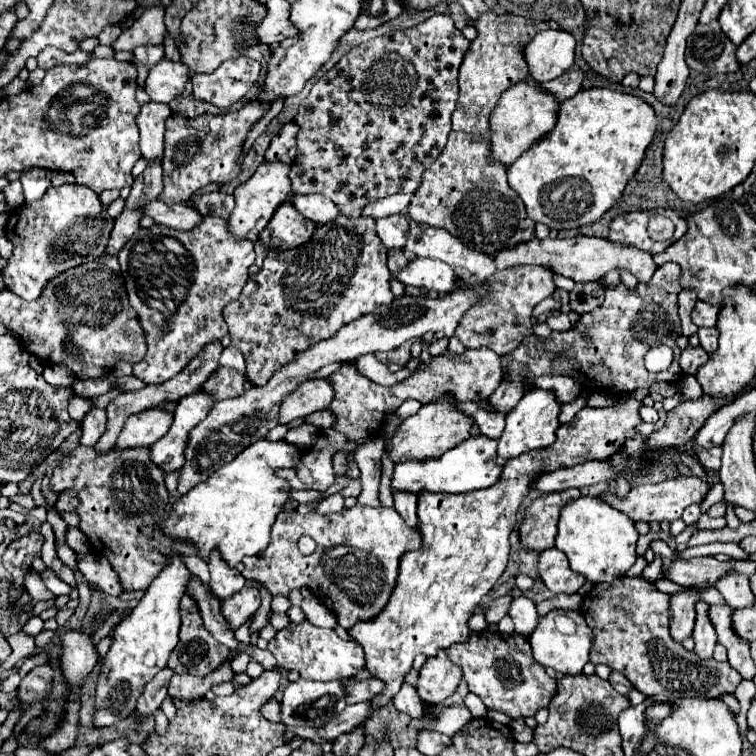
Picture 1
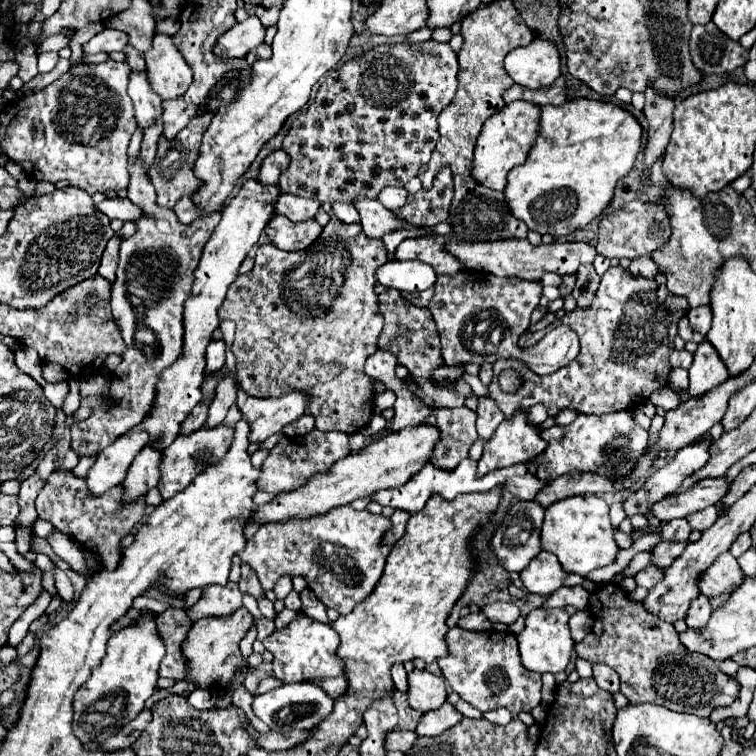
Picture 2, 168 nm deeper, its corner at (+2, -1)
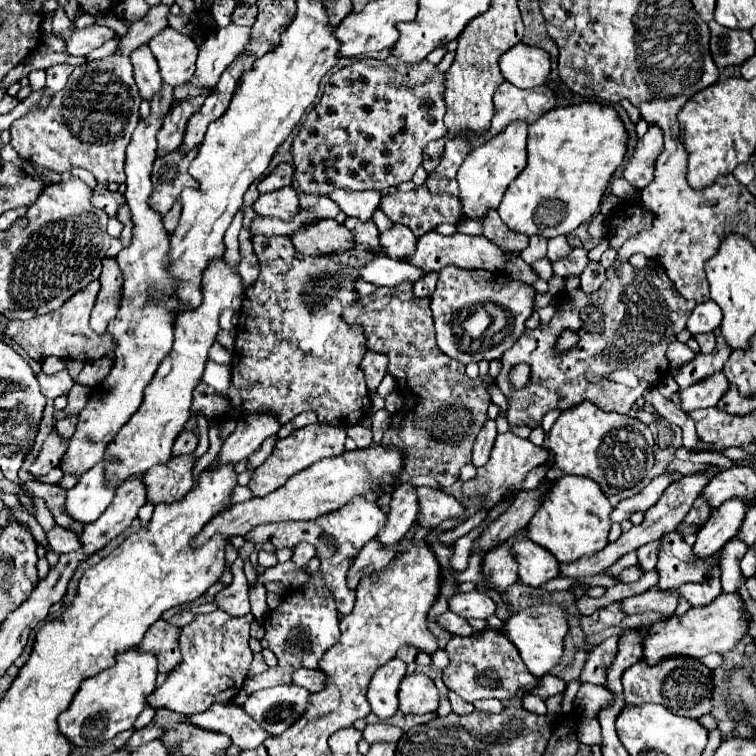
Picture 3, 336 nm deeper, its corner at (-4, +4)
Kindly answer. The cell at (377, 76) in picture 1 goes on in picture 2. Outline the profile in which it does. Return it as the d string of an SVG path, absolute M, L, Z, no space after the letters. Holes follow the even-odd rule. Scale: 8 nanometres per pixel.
M425 40L425 42L399 42L399 44L381 44L375 46L373 50L367 50L361 56L355 56L351 60L347 60L343 66L339 66L337 70L331 70L327 74L327 78L323 80L323 84L317 90L315 102L301 112L293 126L289 128L289 132L285 134L283 140L283 150L291 156L291 164L287 170L283 170L281 178L279 178L279 188L287 194L295 194L295 196L303 196L303 198L315 198L319 202L345 202L345 204L353 204L355 198L365 196L365 198L377 198L379 192L385 186L405 186L411 178L417 176L419 168L429 162L431 152L437 144L439 138L439 126L437 126L437 118L443 112L445 106L449 106L449 102L453 100L457 90L457 52L451 48L449 42L437 42L437 40Z

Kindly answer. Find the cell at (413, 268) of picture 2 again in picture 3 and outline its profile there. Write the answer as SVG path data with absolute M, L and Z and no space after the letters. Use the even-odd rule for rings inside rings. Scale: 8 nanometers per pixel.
M375 257L367 261L367 265L359 271L359 279L373 283L375 287L393 287L403 281L415 283L425 273L405 261L391 259L391 257Z

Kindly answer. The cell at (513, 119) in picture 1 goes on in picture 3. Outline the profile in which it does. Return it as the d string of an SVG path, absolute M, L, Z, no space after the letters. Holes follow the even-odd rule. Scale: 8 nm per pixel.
M515 121L507 129L503 129L503 133L489 139L483 147L473 149L469 157L463 161L463 165L457 171L457 183L463 215L467 219L483 219L491 209L499 207L503 193L527 163L525 141L527 141L527 125L523 121Z

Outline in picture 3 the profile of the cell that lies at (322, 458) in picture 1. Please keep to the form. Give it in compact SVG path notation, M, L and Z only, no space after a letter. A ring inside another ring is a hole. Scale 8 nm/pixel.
M315 423L315 425L309 425L309 427L303 427L295 433L291 433L289 437L285 439L279 439L275 443L275 449L273 453L269 455L269 459L259 465L255 471L253 471L253 477L249 481L249 489L253 493L253 497L263 497L263 495L269 495L271 491L279 489L291 475L311 467L315 461L323 459L323 457L335 457L339 453L345 451L345 439L347 439L347 433L343 427L331 427L331 425L321 425L321 423Z

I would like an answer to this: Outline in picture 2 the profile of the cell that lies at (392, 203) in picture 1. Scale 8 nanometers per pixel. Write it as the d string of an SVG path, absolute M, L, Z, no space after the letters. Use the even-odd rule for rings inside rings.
M335 202L335 204L333 204L333 212L335 212L335 216L337 216L341 222L347 222L347 224L359 222L359 220L361 220L359 214L357 214L357 208L355 208L353 204L341 204L341 202Z

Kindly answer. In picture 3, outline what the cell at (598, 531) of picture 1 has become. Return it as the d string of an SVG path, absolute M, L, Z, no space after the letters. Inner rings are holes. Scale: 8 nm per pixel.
M563 475L549 485L547 497L527 525L527 537L545 547L557 561L573 563L583 555L601 551L609 543L607 533L611 527L611 511L611 503L593 479Z

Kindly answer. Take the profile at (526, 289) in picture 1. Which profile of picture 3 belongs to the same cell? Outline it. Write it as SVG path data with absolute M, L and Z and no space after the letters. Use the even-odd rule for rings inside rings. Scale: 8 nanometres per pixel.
M453 265L445 267L439 273L437 289L431 297L431 311L433 311L433 319L435 319L439 349L465 365L471 361L479 363L483 359L487 359L487 361L499 359L523 335L525 321L533 313L533 297L535 297L535 291L531 285L527 285L523 281L509 281L503 275L503 271L491 273L491 271L467 271L467 269L459 269ZM469 319L475 319L475 325L469 325Z

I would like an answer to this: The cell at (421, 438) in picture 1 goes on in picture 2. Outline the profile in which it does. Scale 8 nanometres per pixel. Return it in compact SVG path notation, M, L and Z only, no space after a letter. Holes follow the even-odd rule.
M419 424L419 426L403 428L399 432L391 432L385 438L367 446L365 450L357 454L349 454L347 458L335 462L327 476L315 476L305 486L289 494L279 494L271 504L255 508L253 520L267 524L267 522L279 522L289 518L309 518L315 514L325 514L331 508L349 504L355 498L371 496L375 490L403 486L413 474L417 474L429 462L429 454L433 454L433 446L437 438L441 438L441 430L429 424Z

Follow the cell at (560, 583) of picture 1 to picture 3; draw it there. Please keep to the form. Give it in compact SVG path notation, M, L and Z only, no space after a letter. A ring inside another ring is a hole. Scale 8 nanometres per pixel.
M519 539L511 545L511 553L519 565L519 581L531 587L539 587L545 581L559 575L559 563L547 549L535 545L529 539Z

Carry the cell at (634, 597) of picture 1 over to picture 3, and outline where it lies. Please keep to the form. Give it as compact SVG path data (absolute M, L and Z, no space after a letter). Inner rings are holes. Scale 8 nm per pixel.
M691 657L665 659L655 667L649 667L647 663L639 661L623 673L623 689L625 699L631 705L659 703L681 717L699 719L711 709L711 669Z

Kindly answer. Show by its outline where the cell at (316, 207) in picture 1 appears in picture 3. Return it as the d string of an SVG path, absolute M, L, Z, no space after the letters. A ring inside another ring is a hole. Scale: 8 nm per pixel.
M283 187L273 193L259 195L259 199L253 203L253 211L257 215L271 215L281 219L293 219L299 213L299 199L297 191L293 187Z

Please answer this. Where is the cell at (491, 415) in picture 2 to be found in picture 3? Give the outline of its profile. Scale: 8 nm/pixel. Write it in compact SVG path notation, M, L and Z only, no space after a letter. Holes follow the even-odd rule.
M487 421L485 427L481 429L481 433L477 435L477 441L473 445L473 457L471 457L471 463L479 469L483 467L487 461L489 461L489 455L491 455L491 449L493 449L493 443L495 443L495 421Z

